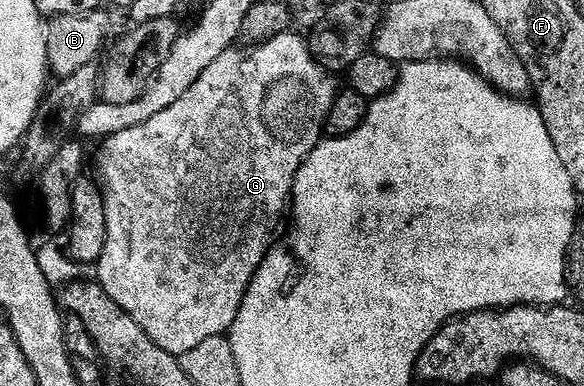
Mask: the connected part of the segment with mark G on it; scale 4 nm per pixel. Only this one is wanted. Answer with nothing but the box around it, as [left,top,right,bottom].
[97,33,337,356]

